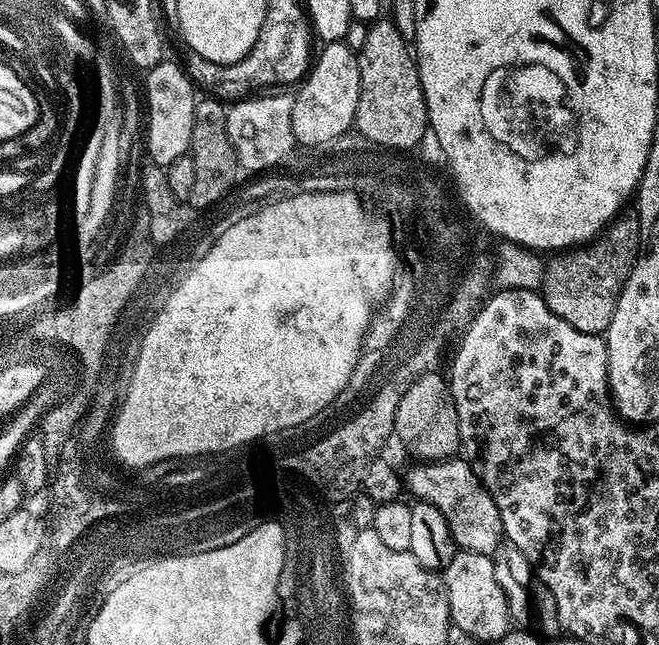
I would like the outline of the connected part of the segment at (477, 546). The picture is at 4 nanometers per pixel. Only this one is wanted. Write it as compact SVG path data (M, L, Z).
M449 458L447 460L430 460L427 462L416 462L416 465L406 472L406 488L416 495L415 499L438 506L446 518L446 522L452 531L452 539L456 541L457 549L477 552L495 557L496 549L505 543L504 527L498 506L494 498L484 488L480 477L476 475L475 468L464 458Z

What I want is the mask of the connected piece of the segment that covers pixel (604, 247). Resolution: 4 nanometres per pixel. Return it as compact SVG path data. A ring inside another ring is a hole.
M625 210L590 244L565 250L547 261L542 287L544 301L574 330L595 336L607 333L632 267L640 259L642 237L640 218L635 211Z

